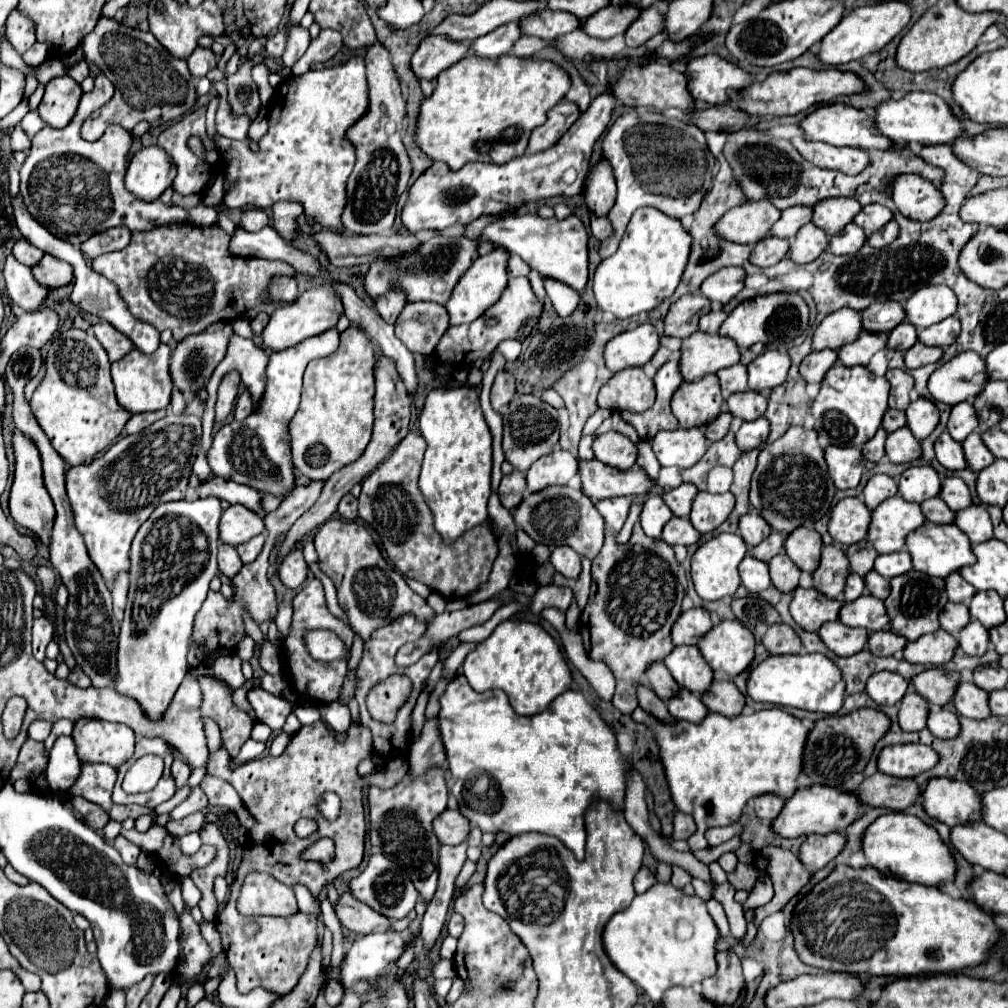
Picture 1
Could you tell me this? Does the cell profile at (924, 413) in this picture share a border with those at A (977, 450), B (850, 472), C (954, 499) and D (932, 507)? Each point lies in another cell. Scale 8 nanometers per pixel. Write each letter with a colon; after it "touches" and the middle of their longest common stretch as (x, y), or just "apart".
A: apart
B: apart
C: apart
D: apart

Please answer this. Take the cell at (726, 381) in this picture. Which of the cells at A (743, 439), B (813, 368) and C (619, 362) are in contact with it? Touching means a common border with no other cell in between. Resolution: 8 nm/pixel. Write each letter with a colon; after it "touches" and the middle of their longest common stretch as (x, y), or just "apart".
A: apart
B: apart
C: apart

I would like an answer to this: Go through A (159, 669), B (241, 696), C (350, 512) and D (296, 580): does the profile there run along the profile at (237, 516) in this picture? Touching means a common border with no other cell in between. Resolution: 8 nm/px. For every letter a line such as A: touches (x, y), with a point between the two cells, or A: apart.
A: touches (218, 526)
B: apart
C: apart
D: apart

